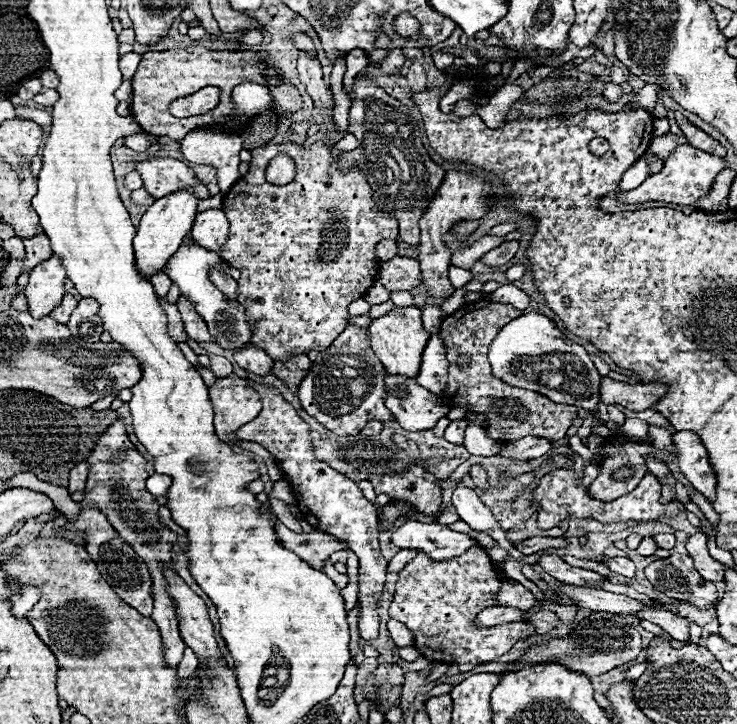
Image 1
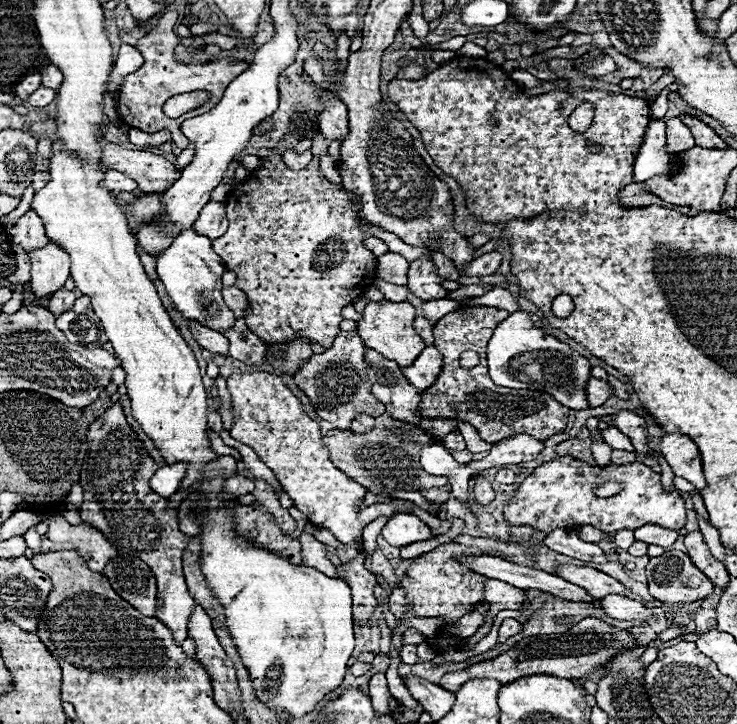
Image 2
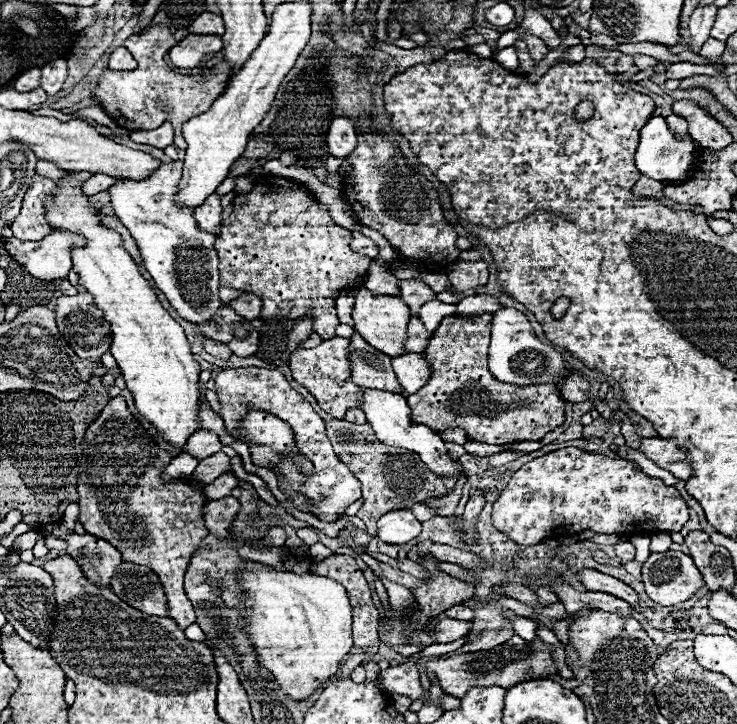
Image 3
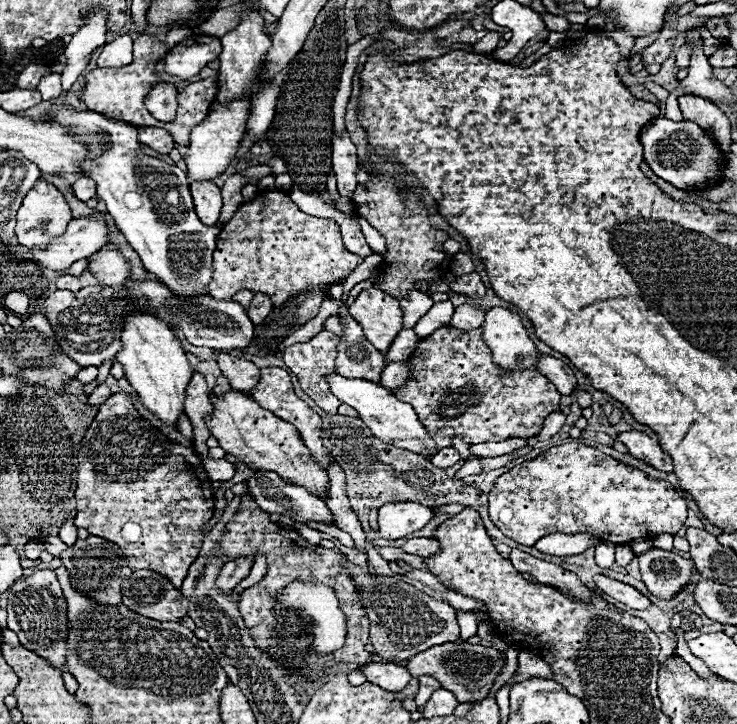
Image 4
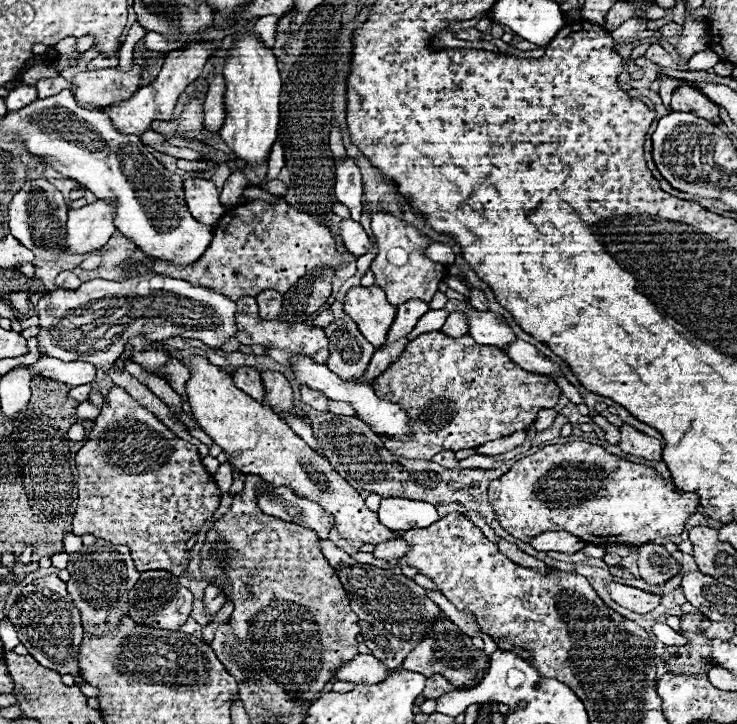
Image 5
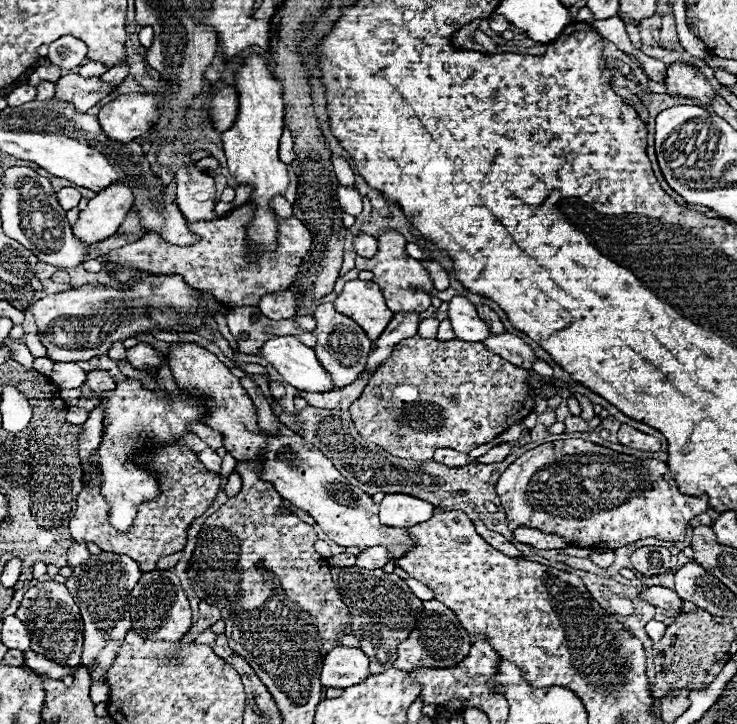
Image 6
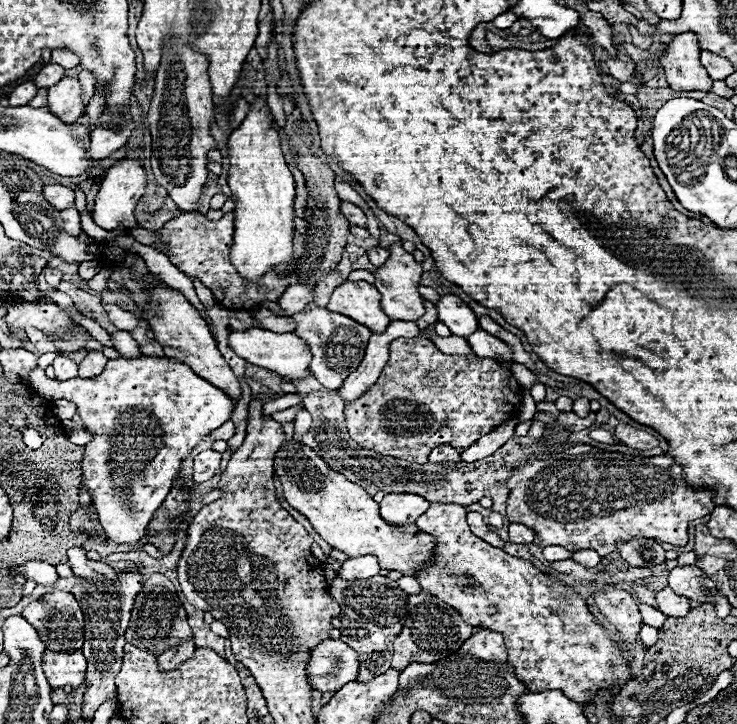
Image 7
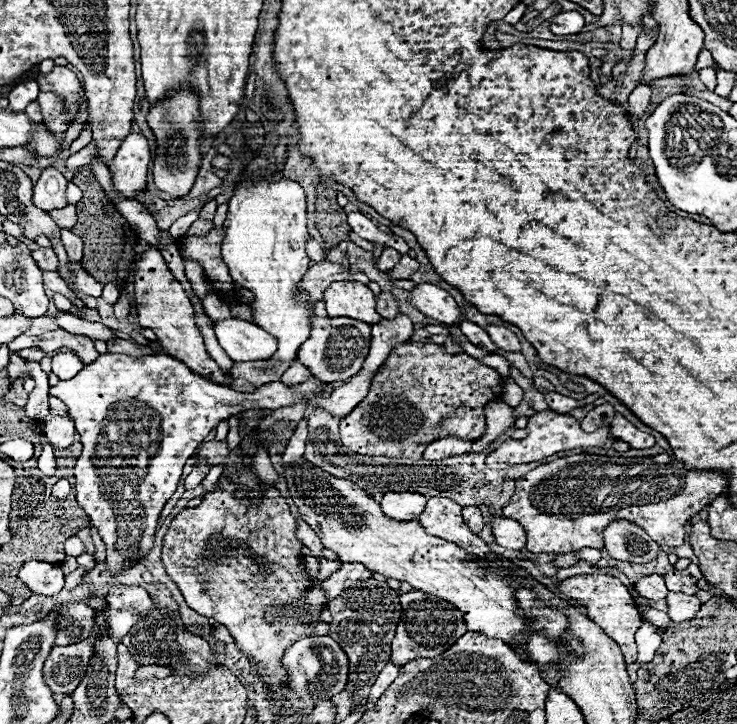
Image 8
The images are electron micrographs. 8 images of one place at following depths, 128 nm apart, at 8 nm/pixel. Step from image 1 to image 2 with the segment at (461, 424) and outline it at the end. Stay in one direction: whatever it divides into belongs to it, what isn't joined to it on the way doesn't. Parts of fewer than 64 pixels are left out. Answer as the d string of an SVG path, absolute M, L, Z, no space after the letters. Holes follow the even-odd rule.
M460 432L448 434L442 442L444 442L444 446L446 446L448 450L464 450L464 448L466 448L466 442L464 442L464 438L460 436Z

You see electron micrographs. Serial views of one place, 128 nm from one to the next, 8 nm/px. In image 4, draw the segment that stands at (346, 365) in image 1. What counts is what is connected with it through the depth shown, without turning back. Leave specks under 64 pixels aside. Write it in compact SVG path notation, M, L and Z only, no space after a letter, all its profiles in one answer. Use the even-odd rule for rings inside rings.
M322 330L322 332L316 334L312 340L292 344L292 346L288 346L288 348L282 352L284 364L298 376L302 390L316 402L316 406L320 406L320 408L322 408L324 412L328 412L328 414L336 414L336 412L338 412L338 406L340 406L340 400L330 392L328 384L324 382L324 376L326 376L326 374L336 372L336 370L334 370L336 346L338 346L338 336L332 334L332 332L328 332L328 330Z

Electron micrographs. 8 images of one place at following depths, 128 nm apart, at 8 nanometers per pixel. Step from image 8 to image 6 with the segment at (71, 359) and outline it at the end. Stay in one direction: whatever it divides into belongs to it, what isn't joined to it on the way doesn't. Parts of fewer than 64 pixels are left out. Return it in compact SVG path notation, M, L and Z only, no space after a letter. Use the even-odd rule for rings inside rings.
M55 362L51 381L62 389L80 388L84 384L86 372L78 368L74 362Z

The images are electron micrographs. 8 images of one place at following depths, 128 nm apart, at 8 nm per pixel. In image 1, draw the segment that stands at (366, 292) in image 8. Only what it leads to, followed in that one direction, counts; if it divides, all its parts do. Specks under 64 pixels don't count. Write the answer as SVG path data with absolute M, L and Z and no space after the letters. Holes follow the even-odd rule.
M416 306L392 308L388 314L372 320L372 324L366 328L366 332L368 332L374 354L388 368L390 374L402 374L408 378L416 378L420 360L422 360L422 350L430 338L430 334L422 328L420 308L416 308Z

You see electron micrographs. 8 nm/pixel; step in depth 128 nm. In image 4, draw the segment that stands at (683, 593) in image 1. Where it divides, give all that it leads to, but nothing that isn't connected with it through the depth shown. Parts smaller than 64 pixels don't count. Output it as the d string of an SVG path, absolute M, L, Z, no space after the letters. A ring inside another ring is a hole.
M658 548L642 552L638 560L642 570L642 582L654 596L662 600L668 600L678 590L682 590L690 582L690 574L694 570L692 560Z

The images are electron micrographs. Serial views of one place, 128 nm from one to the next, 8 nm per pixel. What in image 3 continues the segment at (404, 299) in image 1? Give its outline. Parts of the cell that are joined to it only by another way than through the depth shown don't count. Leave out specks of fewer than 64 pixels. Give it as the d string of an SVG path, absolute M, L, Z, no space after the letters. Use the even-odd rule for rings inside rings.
M372 260L370 270L366 270L366 282L364 286L374 294L388 294L388 296L400 296L398 290L398 278L392 276L392 272L384 266L380 266L376 260Z

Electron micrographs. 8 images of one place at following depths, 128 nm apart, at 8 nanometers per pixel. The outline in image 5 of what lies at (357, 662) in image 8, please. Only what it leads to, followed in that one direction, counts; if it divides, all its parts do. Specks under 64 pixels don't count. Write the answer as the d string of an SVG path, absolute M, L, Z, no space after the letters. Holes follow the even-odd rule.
M320 540L320 548L330 566L334 566L334 572L338 574L350 598L350 608L360 618L360 636L364 636L364 644L378 660L386 662L390 670L398 668L408 652L414 648L414 644L418 644L426 636L432 622L438 618L440 608L414 580L392 574L390 570L372 564L358 564L354 558L350 558L328 540Z

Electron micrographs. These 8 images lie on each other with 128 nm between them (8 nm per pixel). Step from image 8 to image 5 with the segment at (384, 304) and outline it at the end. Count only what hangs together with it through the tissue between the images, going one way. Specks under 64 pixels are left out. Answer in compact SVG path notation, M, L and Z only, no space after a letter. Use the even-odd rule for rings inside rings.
M376 212L372 216L372 234L378 244L378 256L370 264L370 270L376 276L376 284L386 292L388 302L394 306L400 306L408 300L424 300L430 302L432 296L438 292L438 284L446 274L446 268L438 262L428 260L422 252L428 244L432 244L428 238L424 238L414 226L384 214Z

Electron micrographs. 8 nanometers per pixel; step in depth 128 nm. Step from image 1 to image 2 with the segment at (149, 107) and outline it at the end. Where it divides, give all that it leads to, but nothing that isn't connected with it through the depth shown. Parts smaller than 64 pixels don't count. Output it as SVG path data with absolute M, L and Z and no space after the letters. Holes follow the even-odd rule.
M166 12L158 24L144 36L140 38L134 48L144 56L144 64L128 74L124 78L124 82L118 86L118 100L116 100L116 108L118 108L118 118L128 124L130 128L138 128L144 132L158 132L158 130L170 130L172 132L172 142L178 148L186 148L188 146L188 138L180 132L180 126L184 120L194 118L198 114L208 112L214 104L220 102L226 86L238 76L242 74L248 64L244 60L236 60L236 58L220 58L208 64L182 64L174 58L174 48L178 44L178 36L174 32L176 26L176 12ZM196 90L206 90L210 94L210 100L206 100L202 106L182 114L180 118L166 118L162 112L162 106L168 98L176 96L176 94L184 94L184 92L196 92Z

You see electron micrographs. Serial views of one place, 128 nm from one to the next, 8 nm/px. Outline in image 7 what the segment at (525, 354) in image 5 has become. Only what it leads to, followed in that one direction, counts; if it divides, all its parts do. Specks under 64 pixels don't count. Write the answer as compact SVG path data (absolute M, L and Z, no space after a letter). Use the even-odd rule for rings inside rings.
M476 330L474 334L470 334L468 344L480 358L502 358L512 362L512 350L508 348L508 344L504 344L502 340L494 338L484 330Z

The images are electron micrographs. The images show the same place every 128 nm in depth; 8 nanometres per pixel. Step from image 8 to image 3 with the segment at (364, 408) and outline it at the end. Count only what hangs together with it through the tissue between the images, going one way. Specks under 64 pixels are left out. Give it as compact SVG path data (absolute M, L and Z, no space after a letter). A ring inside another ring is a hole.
M480 314L476 318L448 316L430 336L430 342L422 354L426 354L432 376L424 388L408 396L412 408L412 418L430 426L434 432L444 432L448 428L466 430L470 440L488 442L488 444L512 444L520 440L542 440L548 432L564 424L564 400L554 384L536 384L536 386L514 386L498 382L486 362L486 352L490 344L490 318L492 314Z

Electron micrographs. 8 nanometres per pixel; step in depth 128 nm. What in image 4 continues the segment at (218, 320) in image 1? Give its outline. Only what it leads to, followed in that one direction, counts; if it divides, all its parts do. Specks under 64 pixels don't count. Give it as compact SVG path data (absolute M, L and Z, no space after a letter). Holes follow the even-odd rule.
M52 102L46 112L46 122L58 122L60 126L68 128L68 134L74 134L78 142L82 142L88 150L84 162L80 162L80 172L86 178L94 178L96 182L96 196L106 202L108 214L114 218L118 230L126 236L128 244L138 252L144 262L144 268L154 274L160 282L164 282L176 294L204 294L206 284L212 280L212 254L216 248L216 236L220 228L206 226L198 220L192 204L192 196L188 190L188 178L178 166L170 166L158 158L148 156L138 142L138 130L126 122L108 118L104 114L92 110L70 110L64 104Z

